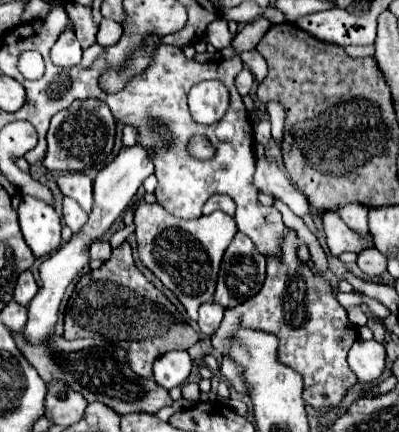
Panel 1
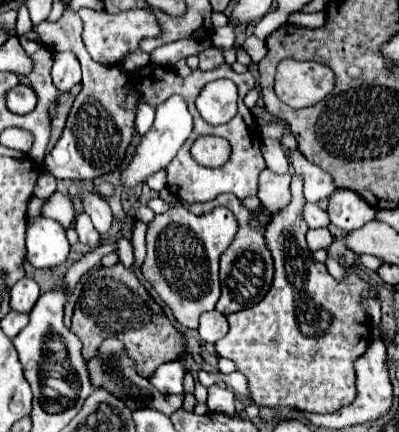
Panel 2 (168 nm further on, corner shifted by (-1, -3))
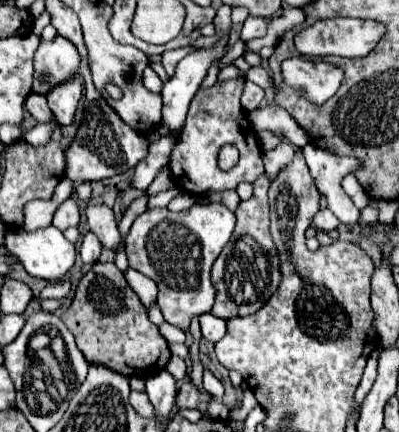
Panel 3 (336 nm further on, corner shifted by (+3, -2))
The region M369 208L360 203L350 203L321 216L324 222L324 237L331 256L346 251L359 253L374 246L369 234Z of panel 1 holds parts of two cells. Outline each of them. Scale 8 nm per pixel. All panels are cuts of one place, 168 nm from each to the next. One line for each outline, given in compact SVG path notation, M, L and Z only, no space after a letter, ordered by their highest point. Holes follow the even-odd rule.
M350 203L335 209L335 213L340 215L342 221L346 223L353 233L361 237L369 234L368 207L360 205L360 203Z
M335 211L324 213L321 219L324 222L323 235L326 238L327 248L332 253L331 256L338 256L346 251L358 254L360 251L374 246L371 234L361 237L353 233Z

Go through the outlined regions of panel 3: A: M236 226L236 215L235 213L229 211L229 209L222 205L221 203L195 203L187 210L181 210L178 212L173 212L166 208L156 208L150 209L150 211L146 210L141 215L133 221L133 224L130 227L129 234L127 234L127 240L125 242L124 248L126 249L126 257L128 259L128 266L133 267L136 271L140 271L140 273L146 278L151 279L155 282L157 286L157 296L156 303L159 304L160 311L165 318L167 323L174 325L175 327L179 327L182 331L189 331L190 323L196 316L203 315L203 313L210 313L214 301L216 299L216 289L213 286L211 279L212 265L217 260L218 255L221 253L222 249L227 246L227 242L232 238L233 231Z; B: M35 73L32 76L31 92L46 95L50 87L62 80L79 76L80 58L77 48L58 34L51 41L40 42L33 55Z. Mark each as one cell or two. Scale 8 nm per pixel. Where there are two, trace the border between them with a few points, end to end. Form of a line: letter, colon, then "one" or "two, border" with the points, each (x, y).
A: one
B: one

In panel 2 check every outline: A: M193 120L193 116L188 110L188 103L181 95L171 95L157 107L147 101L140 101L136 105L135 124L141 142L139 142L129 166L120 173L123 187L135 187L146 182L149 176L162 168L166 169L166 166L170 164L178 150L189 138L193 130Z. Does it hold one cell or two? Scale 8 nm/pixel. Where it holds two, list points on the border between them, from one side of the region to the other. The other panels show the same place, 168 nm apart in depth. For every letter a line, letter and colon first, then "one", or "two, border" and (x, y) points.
A: two, border (156, 107), (154, 120), (149, 129), (140, 136)

